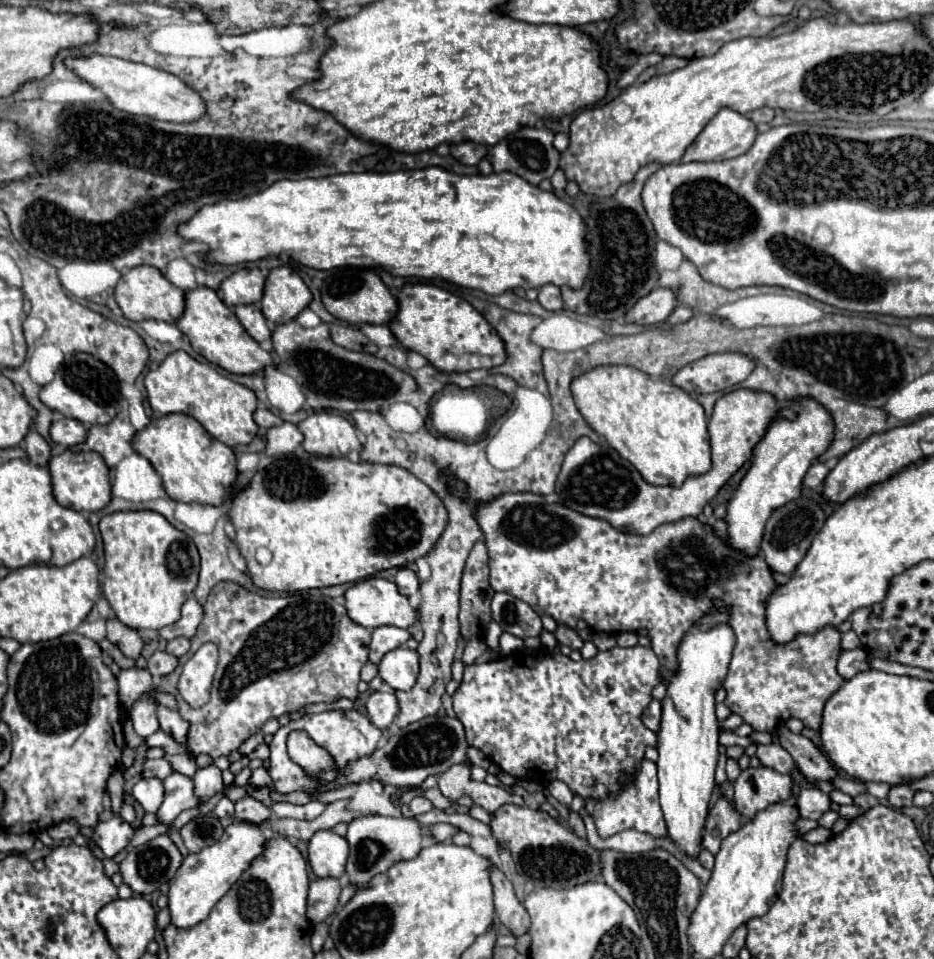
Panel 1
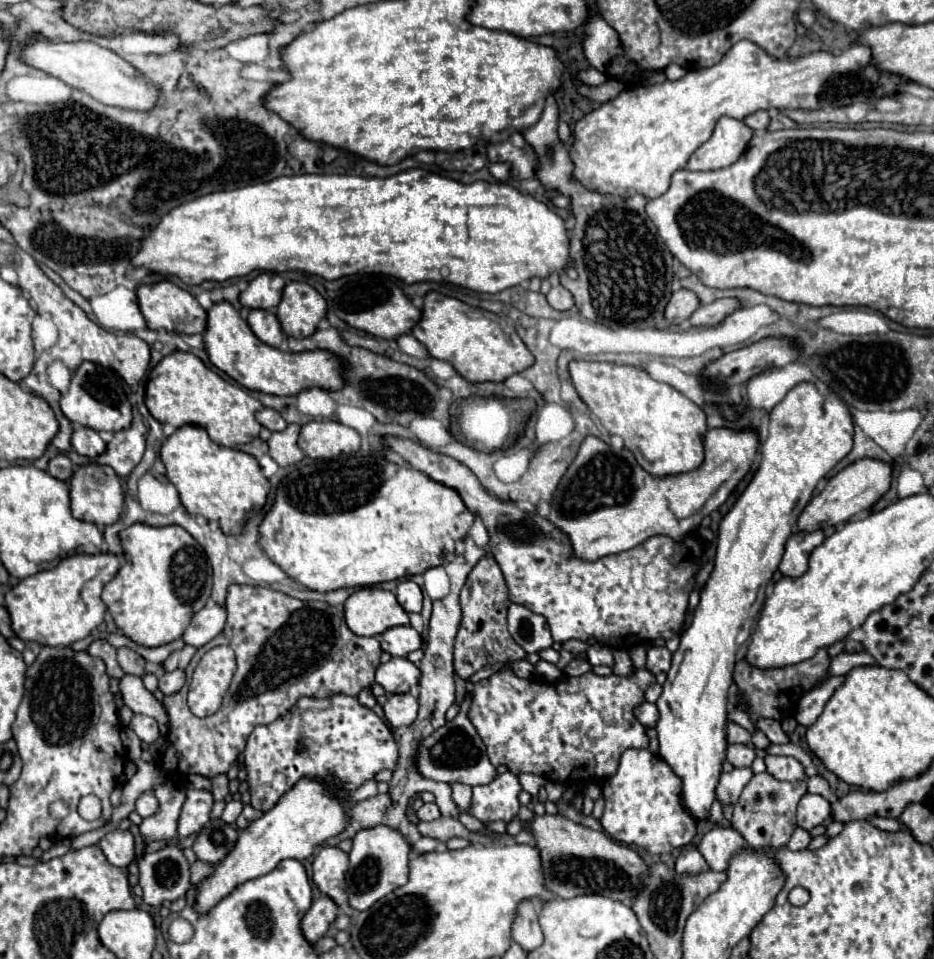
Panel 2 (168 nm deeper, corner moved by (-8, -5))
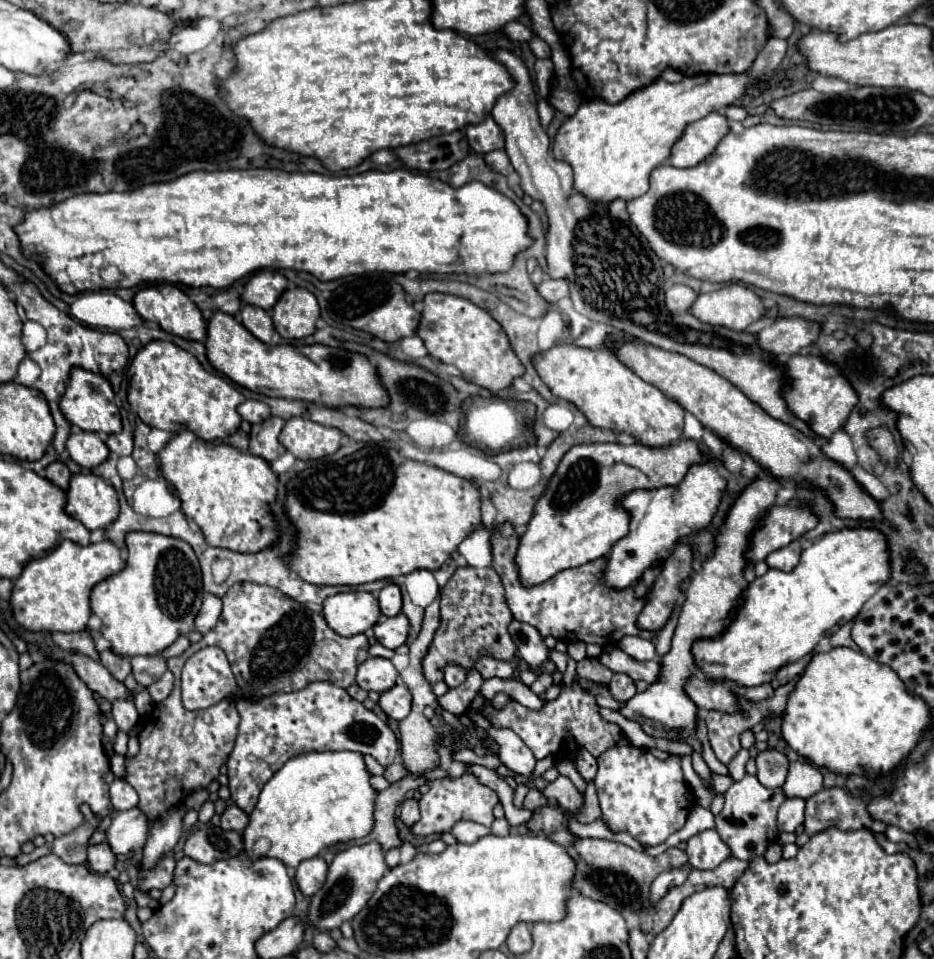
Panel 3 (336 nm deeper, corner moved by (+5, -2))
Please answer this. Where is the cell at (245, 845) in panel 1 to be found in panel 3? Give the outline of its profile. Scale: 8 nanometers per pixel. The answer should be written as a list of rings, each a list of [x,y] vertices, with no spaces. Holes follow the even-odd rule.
[[[351,750],[303,752],[291,758],[263,786],[259,802],[255,810],[249,814],[249,828],[245,828],[243,832],[247,856],[252,860],[261,856],[270,856],[281,860],[285,866],[295,868],[299,866],[299,862],[319,856],[319,852],[325,848],[331,848],[339,842],[365,838],[375,824],[373,806],[377,800],[377,790],[371,786],[369,778],[371,778],[371,772],[367,770],[365,758],[361,752],[351,752]]]

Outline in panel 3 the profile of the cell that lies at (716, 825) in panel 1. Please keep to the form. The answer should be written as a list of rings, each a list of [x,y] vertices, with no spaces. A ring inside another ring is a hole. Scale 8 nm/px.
[[[703,830],[695,834],[685,848],[689,864],[697,870],[713,870],[731,856],[729,846],[717,836],[715,830]]]

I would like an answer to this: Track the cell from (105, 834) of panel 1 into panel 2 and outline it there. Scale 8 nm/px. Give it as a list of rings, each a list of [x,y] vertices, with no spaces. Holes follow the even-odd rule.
[[[114,829],[114,831],[106,833],[98,841],[98,845],[104,851],[106,859],[116,867],[128,867],[128,863],[132,863],[134,857],[136,857],[136,853],[134,853],[134,835],[130,831]]]

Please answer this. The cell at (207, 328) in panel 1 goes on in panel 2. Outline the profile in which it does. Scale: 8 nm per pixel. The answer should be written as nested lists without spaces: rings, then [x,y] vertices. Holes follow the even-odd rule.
[[[228,301],[214,303],[208,309],[206,331],[202,337],[212,365],[246,389],[270,395],[296,395],[302,391],[302,387],[320,387],[332,391],[342,387],[342,375],[338,375],[338,359],[334,359],[334,355],[326,355],[326,351],[306,351],[298,355],[262,343]]]

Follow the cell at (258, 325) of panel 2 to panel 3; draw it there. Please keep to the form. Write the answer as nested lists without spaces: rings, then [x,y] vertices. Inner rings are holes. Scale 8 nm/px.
[[[245,304],[241,308],[241,322],[261,342],[271,342],[271,336],[273,336],[275,330],[273,330],[273,322],[271,322],[269,312],[265,312],[263,308]]]

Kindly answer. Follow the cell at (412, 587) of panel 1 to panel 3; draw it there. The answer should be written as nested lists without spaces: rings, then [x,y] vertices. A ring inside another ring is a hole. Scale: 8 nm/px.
[[[387,584],[379,594],[379,608],[381,614],[391,618],[401,612],[401,590],[397,584]]]

